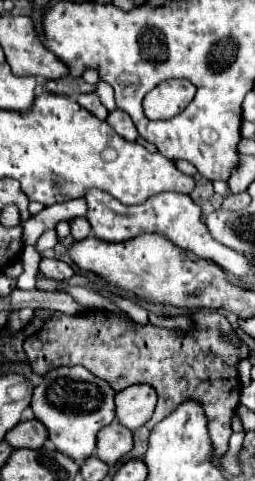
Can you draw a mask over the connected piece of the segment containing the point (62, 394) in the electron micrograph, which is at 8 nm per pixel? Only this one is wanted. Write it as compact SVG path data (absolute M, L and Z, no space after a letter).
M82 366L54 368L34 388L32 410L36 420L48 428L48 438L58 452L74 462L90 458L96 450L96 434L102 426L114 420L114 390L108 382L90 374Z

